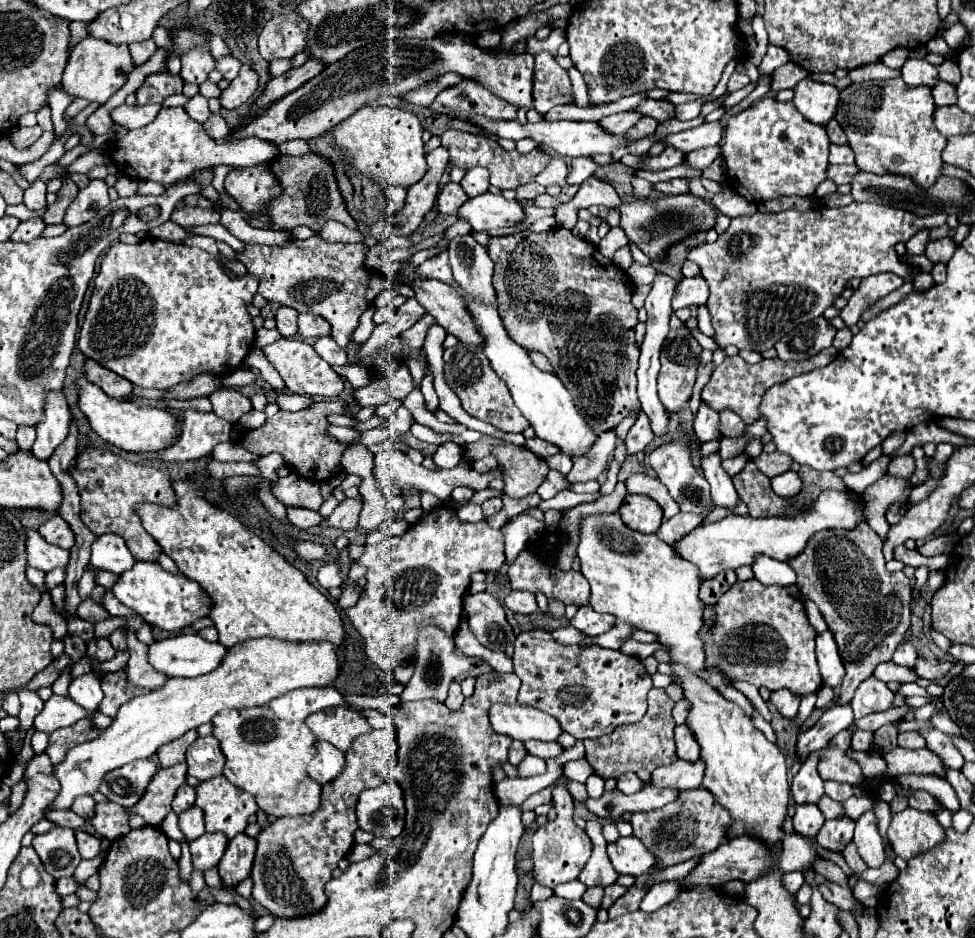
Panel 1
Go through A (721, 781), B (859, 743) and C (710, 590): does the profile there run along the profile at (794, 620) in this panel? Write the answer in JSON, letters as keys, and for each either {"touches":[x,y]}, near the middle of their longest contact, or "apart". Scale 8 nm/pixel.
{"A":{"touches":[703,645]},"B":"apart","C":{"touches":[725,592]}}

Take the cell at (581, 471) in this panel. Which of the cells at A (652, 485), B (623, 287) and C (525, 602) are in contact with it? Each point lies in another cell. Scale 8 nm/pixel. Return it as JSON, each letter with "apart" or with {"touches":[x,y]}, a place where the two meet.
{"A":"apart","B":{"touches":[606,430]},"C":"apart"}

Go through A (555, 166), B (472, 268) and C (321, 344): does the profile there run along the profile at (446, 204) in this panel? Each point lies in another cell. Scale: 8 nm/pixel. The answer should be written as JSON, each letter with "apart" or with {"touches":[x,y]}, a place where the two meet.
{"A":"apart","B":"apart","C":"apart"}

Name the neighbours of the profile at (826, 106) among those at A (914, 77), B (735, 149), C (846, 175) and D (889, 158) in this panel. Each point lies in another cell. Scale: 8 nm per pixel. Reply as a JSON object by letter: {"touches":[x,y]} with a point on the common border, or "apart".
{"A":"apart","B":{"touches":[804,116]},"C":"apart","D":{"touches":[837,103]}}

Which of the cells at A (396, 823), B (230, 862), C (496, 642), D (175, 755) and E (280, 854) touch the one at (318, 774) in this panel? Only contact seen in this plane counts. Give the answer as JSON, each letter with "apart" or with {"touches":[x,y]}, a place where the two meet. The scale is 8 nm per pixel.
{"A":"apart","B":"apart","C":"apart","D":"apart","E":{"touches":[340,771]}}

